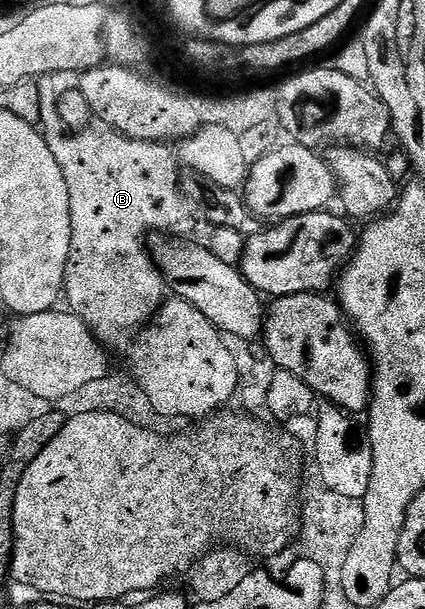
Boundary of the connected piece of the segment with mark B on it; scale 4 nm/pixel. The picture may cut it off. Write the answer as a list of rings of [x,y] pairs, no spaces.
[[[53,74],[40,76],[36,79],[39,87],[39,126],[46,143],[50,147],[50,151],[54,155],[54,159],[58,159],[58,167],[62,167],[62,175],[66,179],[66,191],[70,191],[70,223],[72,224],[72,250],[68,256],[66,263],[66,271],[64,272],[64,291],[63,296],[68,297],[67,308],[74,312],[84,320],[92,329],[93,333],[100,338],[101,342],[116,345],[123,339],[127,333],[135,334],[144,328],[153,317],[160,311],[161,305],[166,300],[164,288],[166,282],[164,274],[156,268],[155,260],[150,252],[149,246],[144,246],[144,240],[147,239],[148,233],[152,233],[155,229],[161,229],[164,235],[184,235],[188,228],[192,225],[192,213],[188,210],[188,205],[184,202],[184,193],[180,190],[180,171],[182,165],[177,158],[177,154],[173,152],[167,144],[159,141],[135,141],[126,135],[122,135],[114,127],[103,123],[93,123],[84,129],[75,131],[69,130],[59,114],[58,99],[60,98],[60,86],[58,87],[57,78]]]

